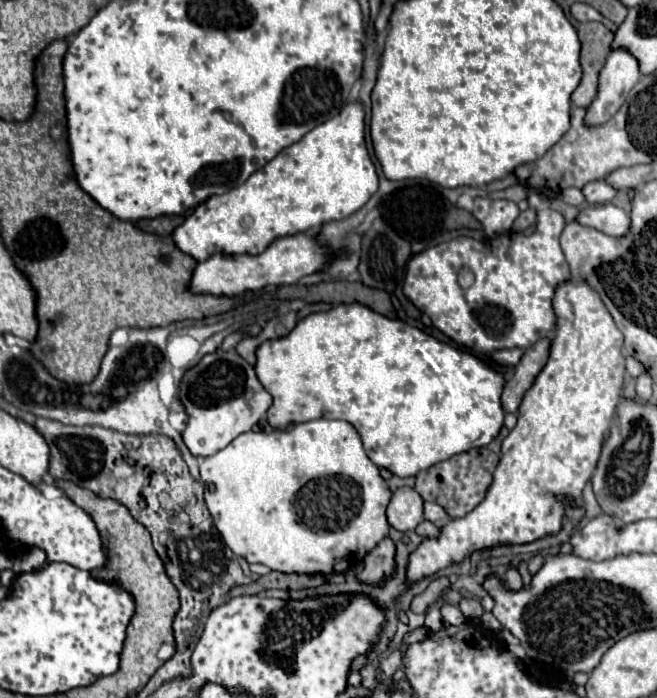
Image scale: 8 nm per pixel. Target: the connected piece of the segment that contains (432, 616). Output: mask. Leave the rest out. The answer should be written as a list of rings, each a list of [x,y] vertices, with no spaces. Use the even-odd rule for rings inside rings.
[[[428,607],[426,619],[424,619],[424,627],[426,627],[430,633],[434,633],[434,631],[440,631],[442,625],[444,625],[444,619],[442,619],[440,611],[438,611],[436,607]]]

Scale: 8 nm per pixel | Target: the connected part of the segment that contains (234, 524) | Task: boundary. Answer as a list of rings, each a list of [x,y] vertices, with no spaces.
[[[316,419],[298,423],[292,431],[244,433],[238,439],[244,439],[242,445],[236,445],[234,439],[228,447],[200,463],[200,481],[206,485],[206,507],[234,555],[244,557],[250,565],[262,563],[280,573],[330,575],[344,573],[350,565],[362,561],[380,539],[388,537],[386,505],[392,491],[380,477],[378,467],[364,453],[360,435],[348,421]]]

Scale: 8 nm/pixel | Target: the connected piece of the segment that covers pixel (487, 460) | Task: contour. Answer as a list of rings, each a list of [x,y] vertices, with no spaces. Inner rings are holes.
[[[488,447],[472,449],[466,453],[454,455],[452,459],[440,461],[426,471],[420,471],[416,475],[416,491],[424,501],[440,503],[440,507],[448,511],[450,519],[464,517],[484,501],[486,491],[492,483],[492,471],[496,469],[496,465],[498,465],[498,455],[492,453]]]

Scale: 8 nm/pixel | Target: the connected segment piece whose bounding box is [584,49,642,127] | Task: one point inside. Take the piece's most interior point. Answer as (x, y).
(620, 73)

